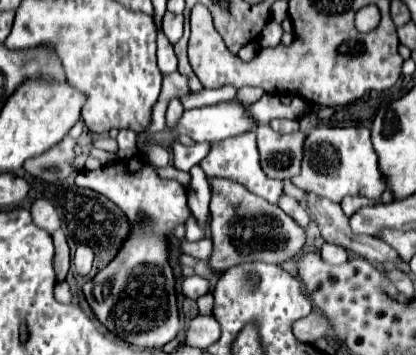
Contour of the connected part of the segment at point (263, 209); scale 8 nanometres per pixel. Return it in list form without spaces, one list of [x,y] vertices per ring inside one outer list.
[[[210,178],[210,186],[210,236],[214,242],[210,266],[214,270],[222,272],[242,262],[286,264],[302,254],[306,232],[276,204],[270,204],[228,178]]]

